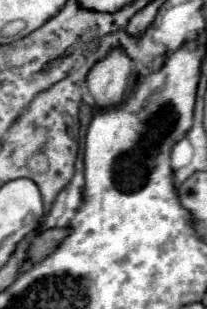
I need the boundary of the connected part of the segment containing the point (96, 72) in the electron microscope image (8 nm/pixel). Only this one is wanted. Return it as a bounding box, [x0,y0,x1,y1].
[87,48,133,106]

